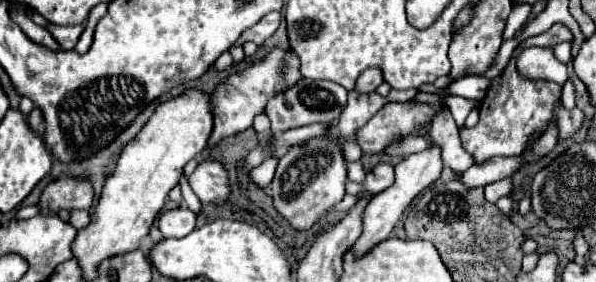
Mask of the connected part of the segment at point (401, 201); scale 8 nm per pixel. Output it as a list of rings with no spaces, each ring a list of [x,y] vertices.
[[[429,148],[425,152],[417,152],[417,154],[411,154],[411,156],[403,158],[395,166],[395,184],[391,188],[383,190],[381,194],[375,194],[373,200],[371,200],[371,204],[365,208],[365,214],[363,214],[363,234],[359,236],[359,240],[353,246],[355,254],[365,254],[375,244],[387,240],[389,234],[391,234],[391,230],[399,222],[399,218],[413,204],[413,200],[417,196],[421,196],[439,178],[441,168],[443,168],[443,162],[439,160],[439,148]]]

